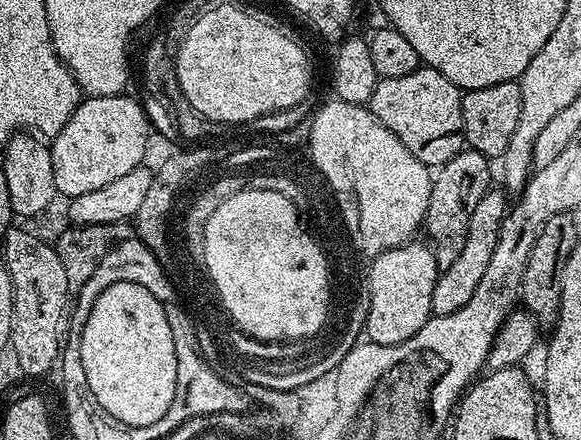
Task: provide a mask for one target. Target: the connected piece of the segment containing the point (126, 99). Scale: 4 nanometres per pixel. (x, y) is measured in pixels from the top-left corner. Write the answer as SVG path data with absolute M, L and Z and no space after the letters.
M95 95L82 98L81 104L71 113L67 125L52 136L48 144L55 179L85 179L85 177L123 177L125 172L125 109L134 96Z

